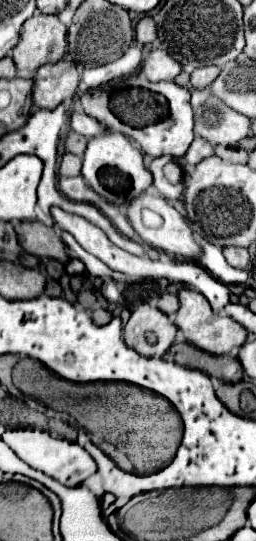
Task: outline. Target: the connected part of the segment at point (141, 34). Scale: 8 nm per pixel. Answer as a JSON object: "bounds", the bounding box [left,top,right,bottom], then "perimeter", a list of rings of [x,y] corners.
{"bounds":[136,16,156,44],"perimeter":[[[144,16],[136,26],[136,40],[140,44],[150,44],[156,38],[156,24],[150,16]]]}

